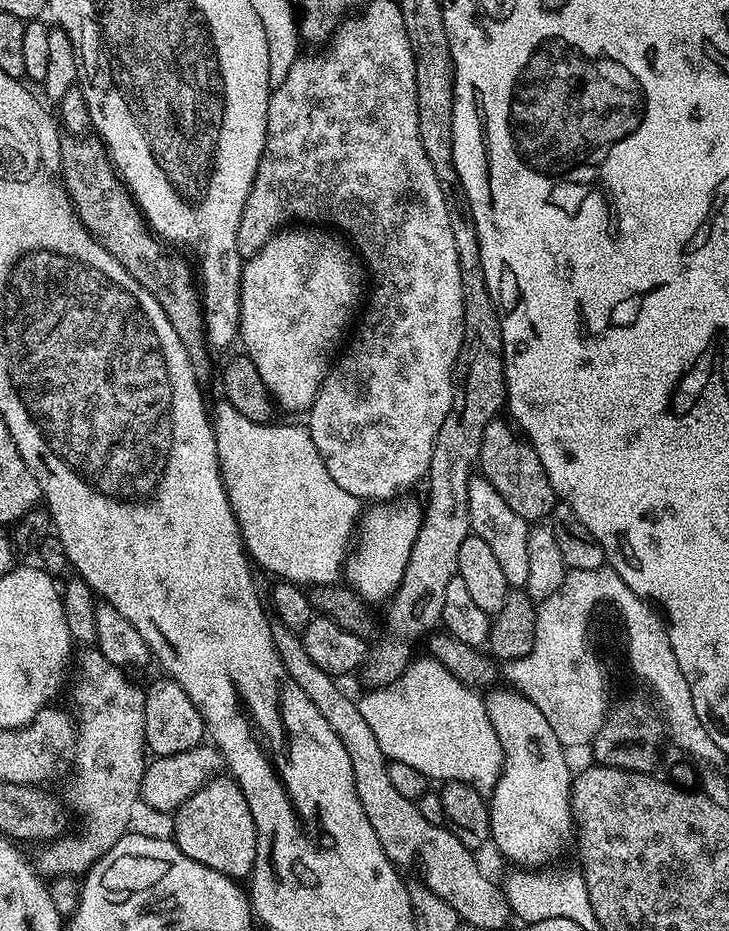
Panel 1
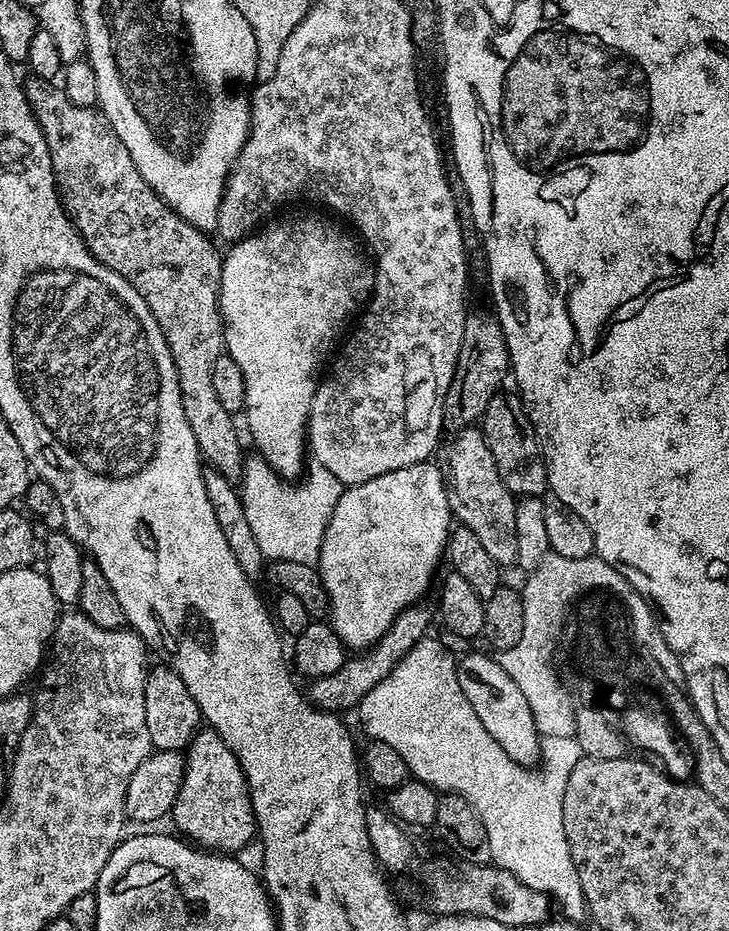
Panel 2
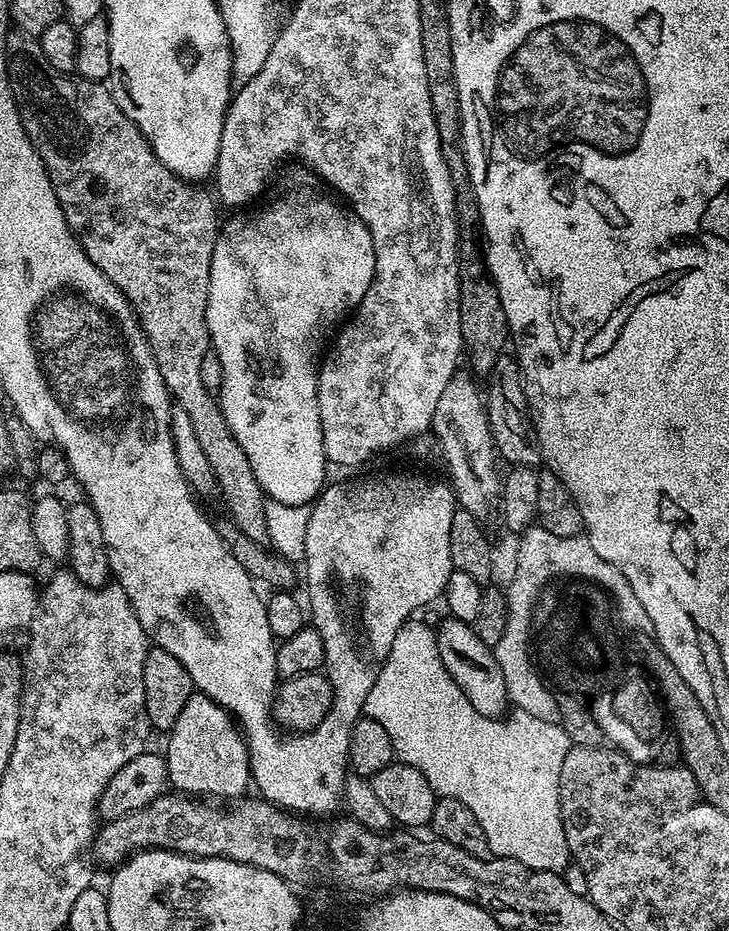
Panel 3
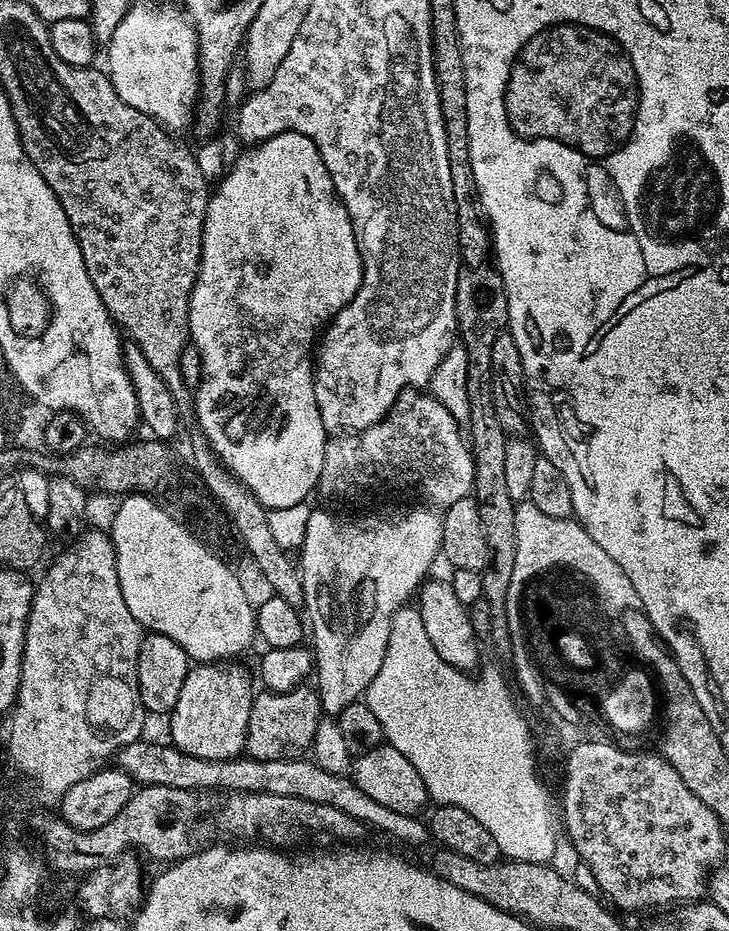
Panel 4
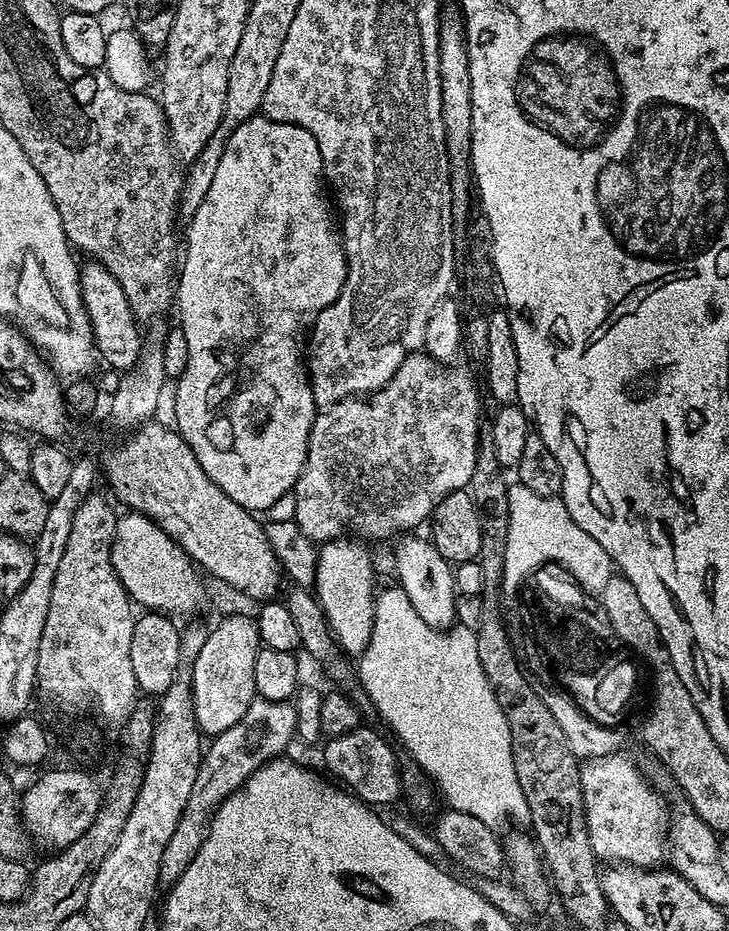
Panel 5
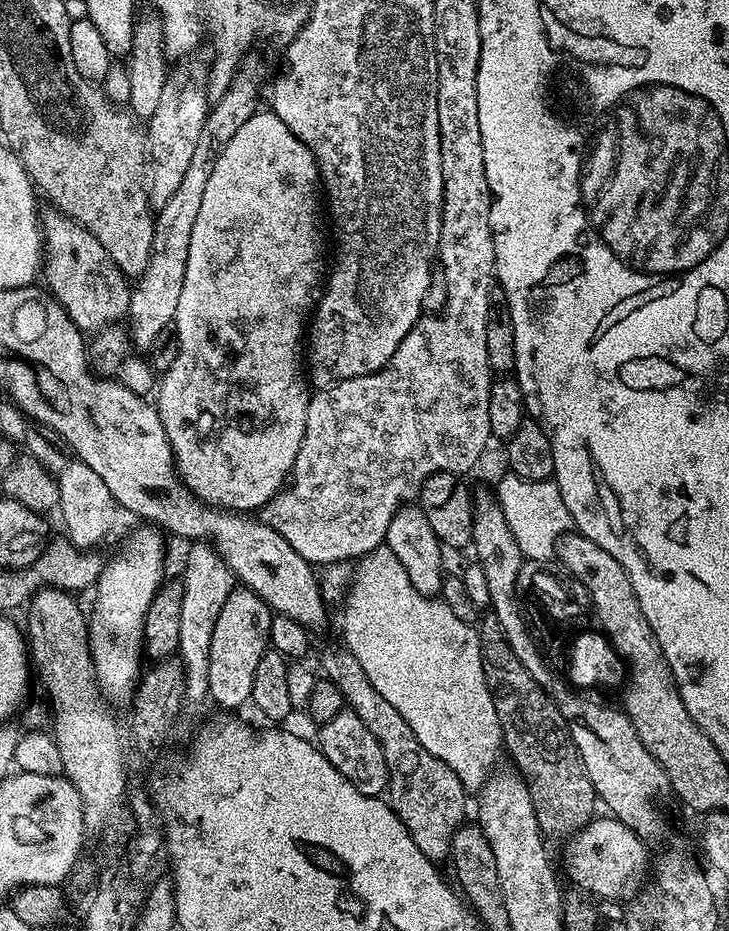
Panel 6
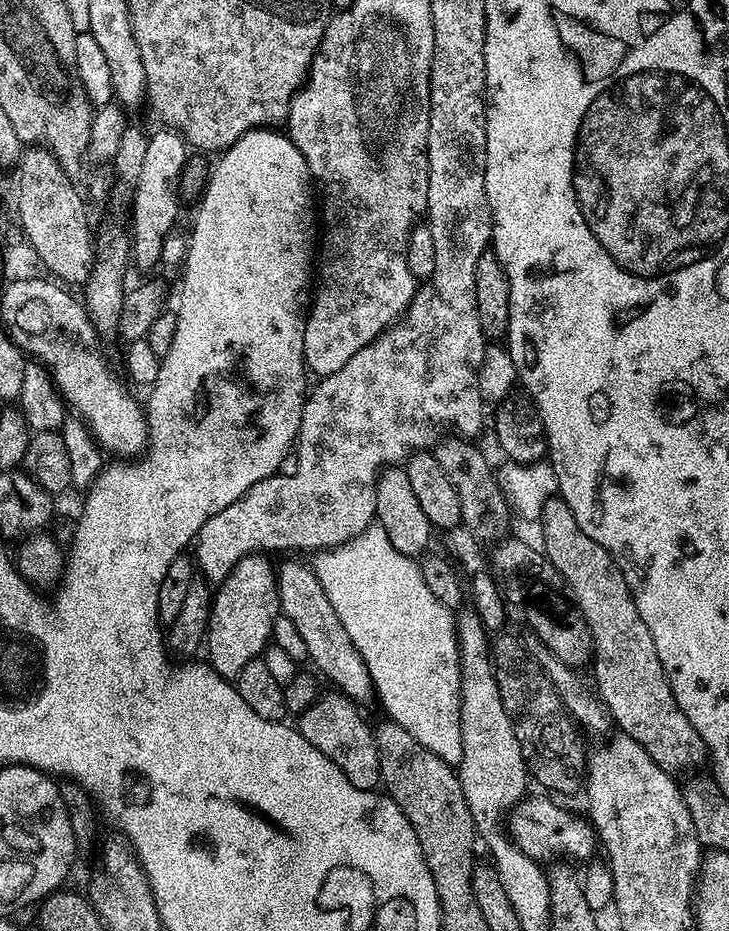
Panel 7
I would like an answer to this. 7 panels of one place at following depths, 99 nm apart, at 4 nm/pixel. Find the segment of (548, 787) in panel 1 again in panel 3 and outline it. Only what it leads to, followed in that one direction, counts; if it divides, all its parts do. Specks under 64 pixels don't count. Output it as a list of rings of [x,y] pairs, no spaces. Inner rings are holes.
[[[444,618],[440,628],[438,624],[435,633],[442,666],[446,666],[454,682],[458,682],[466,698],[470,698],[470,706],[474,706],[474,710],[478,710],[484,716],[503,717],[510,701],[506,694],[506,678],[502,678],[502,670],[498,667],[492,648],[482,642],[473,625],[461,620]]]

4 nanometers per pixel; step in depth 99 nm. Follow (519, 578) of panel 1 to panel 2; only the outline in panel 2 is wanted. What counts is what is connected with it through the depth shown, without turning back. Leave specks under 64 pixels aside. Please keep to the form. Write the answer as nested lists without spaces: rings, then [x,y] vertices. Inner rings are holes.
[[[479,427],[461,428],[453,436],[456,437],[449,442],[443,460],[453,517],[463,527],[474,530],[474,535],[482,541],[482,547],[496,564],[515,565],[518,554],[518,534],[514,534],[517,497],[512,495],[506,482],[502,482],[498,466],[494,466],[494,454],[490,454],[490,446]]]

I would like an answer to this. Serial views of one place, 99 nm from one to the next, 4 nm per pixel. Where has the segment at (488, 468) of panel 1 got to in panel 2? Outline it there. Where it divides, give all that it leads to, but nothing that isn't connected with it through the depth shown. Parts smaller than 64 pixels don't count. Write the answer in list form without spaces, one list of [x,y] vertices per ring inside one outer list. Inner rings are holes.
[[[501,390],[490,398],[490,406],[486,406],[482,417],[482,431],[490,446],[490,454],[494,454],[494,466],[498,466],[498,474],[502,482],[517,498],[526,496],[543,497],[549,491],[548,468],[541,455],[540,440],[536,437],[536,427],[528,420],[524,411],[524,403],[515,391]]]

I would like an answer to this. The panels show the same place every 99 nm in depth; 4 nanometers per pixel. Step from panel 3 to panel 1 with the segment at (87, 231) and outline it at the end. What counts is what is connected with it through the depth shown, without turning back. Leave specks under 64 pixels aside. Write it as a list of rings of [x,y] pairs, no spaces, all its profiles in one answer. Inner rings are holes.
[[[88,134],[83,138],[65,135],[61,139],[60,174],[74,210],[86,230],[124,267],[134,282],[154,294],[158,306],[162,306],[166,318],[174,326],[174,334],[182,338],[182,346],[186,346],[197,377],[204,378],[208,372],[210,352],[204,339],[204,313],[193,265],[189,261],[188,265],[179,251],[165,247],[160,237],[144,223],[140,209],[112,167],[104,143],[95,135]]]

